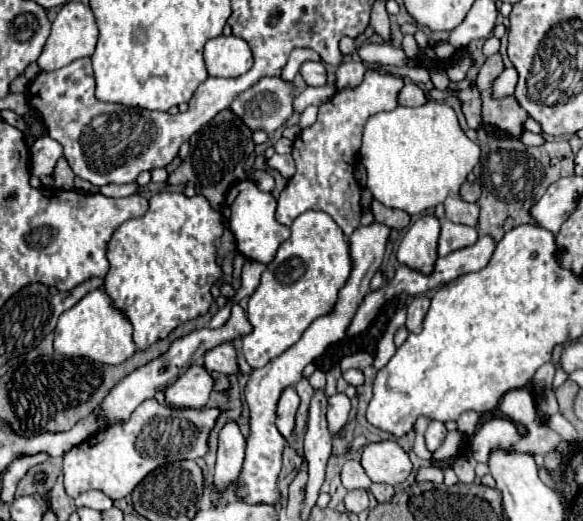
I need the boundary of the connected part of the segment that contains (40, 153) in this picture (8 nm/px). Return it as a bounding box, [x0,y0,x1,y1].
[30,136,62,186]

